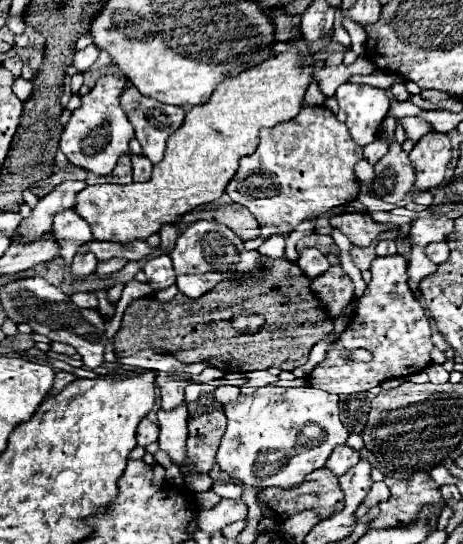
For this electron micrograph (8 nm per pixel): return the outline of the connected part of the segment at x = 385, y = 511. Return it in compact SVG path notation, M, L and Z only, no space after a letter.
M419 472L409 476L407 480L395 480L392 476L385 476L383 481L389 486L391 496L389 500L379 504L381 512L369 524L369 528L409 524L409 520L413 520L413 516L417 516L417 512L421 512L425 504L441 504L443 500L437 484L429 476L423 476L421 482Z

